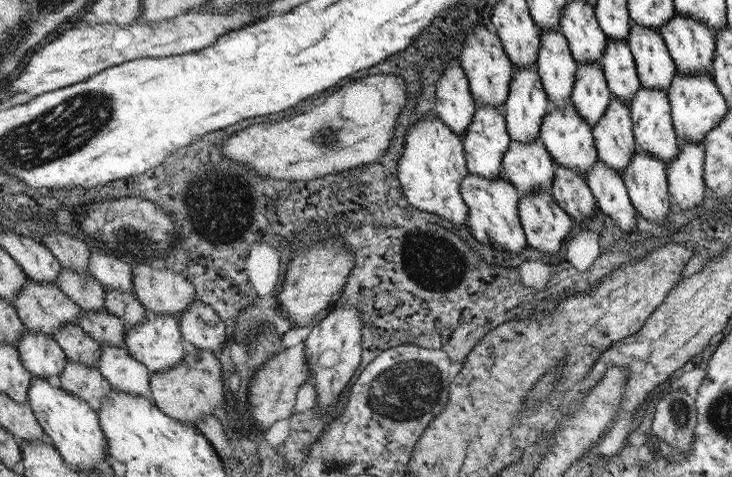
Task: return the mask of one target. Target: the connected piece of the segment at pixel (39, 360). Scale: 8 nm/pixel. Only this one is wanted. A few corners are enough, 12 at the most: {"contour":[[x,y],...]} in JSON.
{"contour":[[25,330],[15,348],[33,378],[61,376],[65,352],[49,334]]}

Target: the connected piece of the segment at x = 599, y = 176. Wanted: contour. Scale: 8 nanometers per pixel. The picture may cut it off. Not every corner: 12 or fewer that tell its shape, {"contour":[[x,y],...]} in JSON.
{"contour":[[597,160],[585,174],[601,216],[635,230],[621,174]]}

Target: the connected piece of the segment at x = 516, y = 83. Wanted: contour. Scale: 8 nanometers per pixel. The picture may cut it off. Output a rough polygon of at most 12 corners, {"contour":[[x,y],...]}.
{"contour":[[537,66],[511,74],[503,106],[511,140],[539,138],[553,110]]}

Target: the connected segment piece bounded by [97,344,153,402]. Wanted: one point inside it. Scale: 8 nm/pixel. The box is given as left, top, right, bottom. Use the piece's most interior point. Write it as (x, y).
(124, 373)

